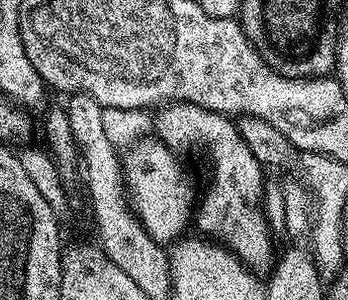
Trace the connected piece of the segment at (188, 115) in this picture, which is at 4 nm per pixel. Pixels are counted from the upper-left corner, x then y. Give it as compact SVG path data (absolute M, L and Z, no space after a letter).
M170 102L168 105L162 106L157 113L157 119L155 115L156 138L171 148L176 148L177 143L202 143L205 146L206 153L209 154L210 161L213 162L213 180L210 181L205 196L202 199L200 196L195 207L195 227L202 231L202 236L216 241L221 247L236 255L250 271L262 273L261 271L266 270L265 272L268 272L274 266L275 251L273 255L274 232L269 226L269 220L265 217L263 206L267 186L267 180L265 180L267 171L266 168L261 166L261 162L255 157L255 153L251 153L251 149L247 149L247 141L243 141L243 137L237 132L236 122L233 122L226 115L208 111L194 103Z

